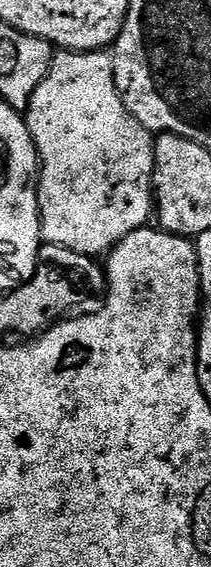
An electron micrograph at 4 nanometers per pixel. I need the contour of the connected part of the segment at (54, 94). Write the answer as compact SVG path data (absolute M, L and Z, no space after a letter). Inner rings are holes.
M57 52L53 61L50 63L49 73L38 84L37 90L34 91L31 99L28 101L26 120L30 135L36 144L36 156L40 158L38 192L40 195L40 235L43 244L66 247L78 255L86 255L93 259L100 259L111 253L118 243L122 243L122 239L126 239L126 235L145 228L149 224L148 216L153 216L154 213L154 194L152 192L152 172L156 166L154 137L146 127L142 127L142 123L138 123L138 119L134 119L134 115L130 115L130 111L126 111L126 107L118 95L111 52Z

